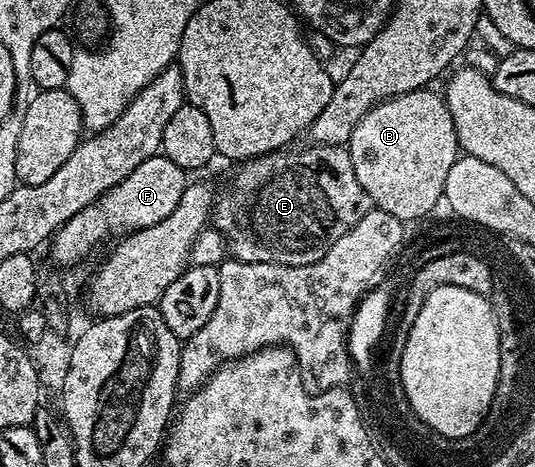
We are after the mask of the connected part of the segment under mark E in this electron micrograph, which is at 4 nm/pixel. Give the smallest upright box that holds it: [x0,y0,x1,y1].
[214,144,374,266]

